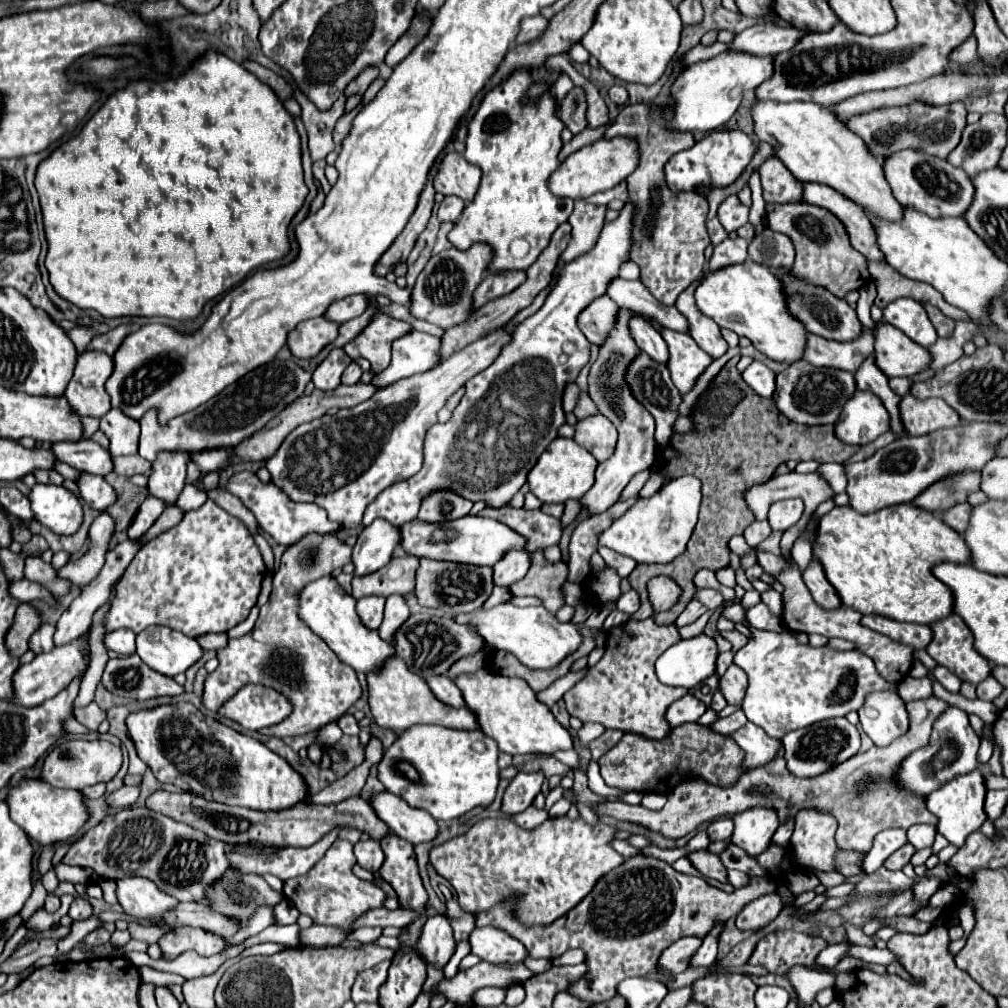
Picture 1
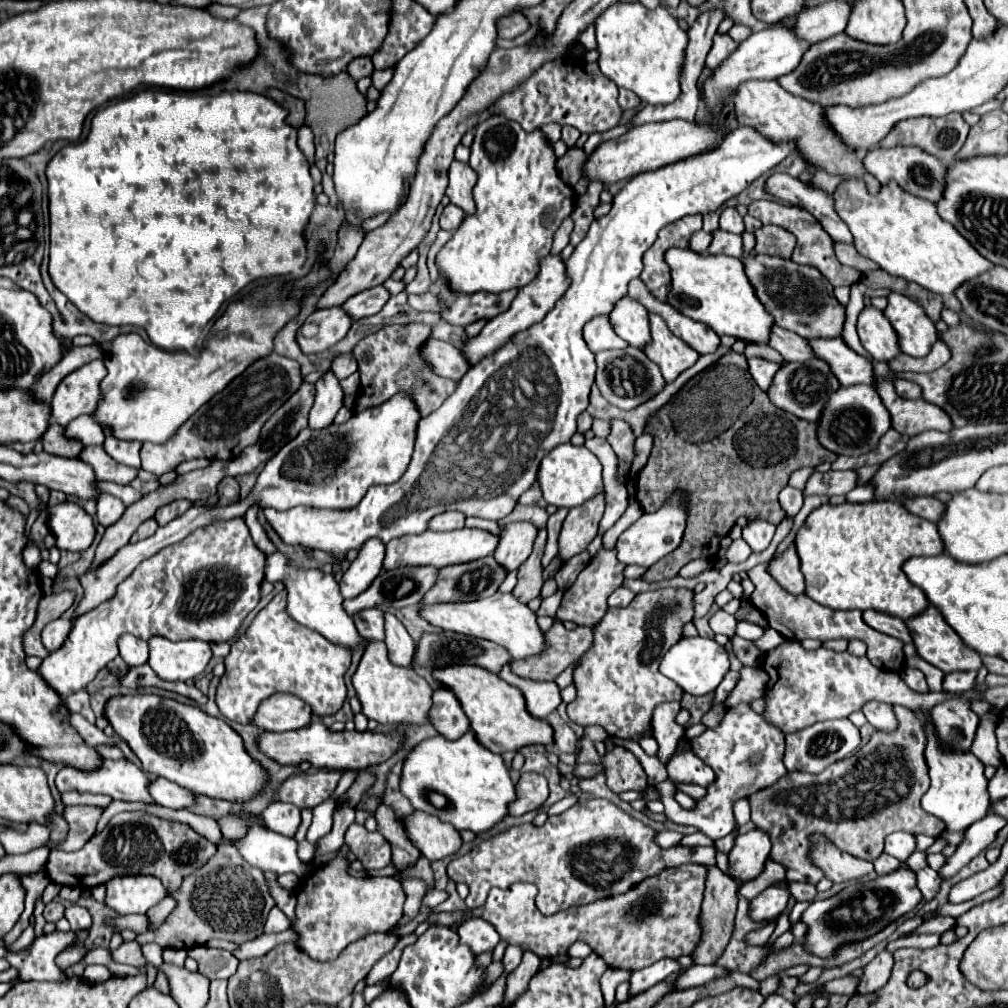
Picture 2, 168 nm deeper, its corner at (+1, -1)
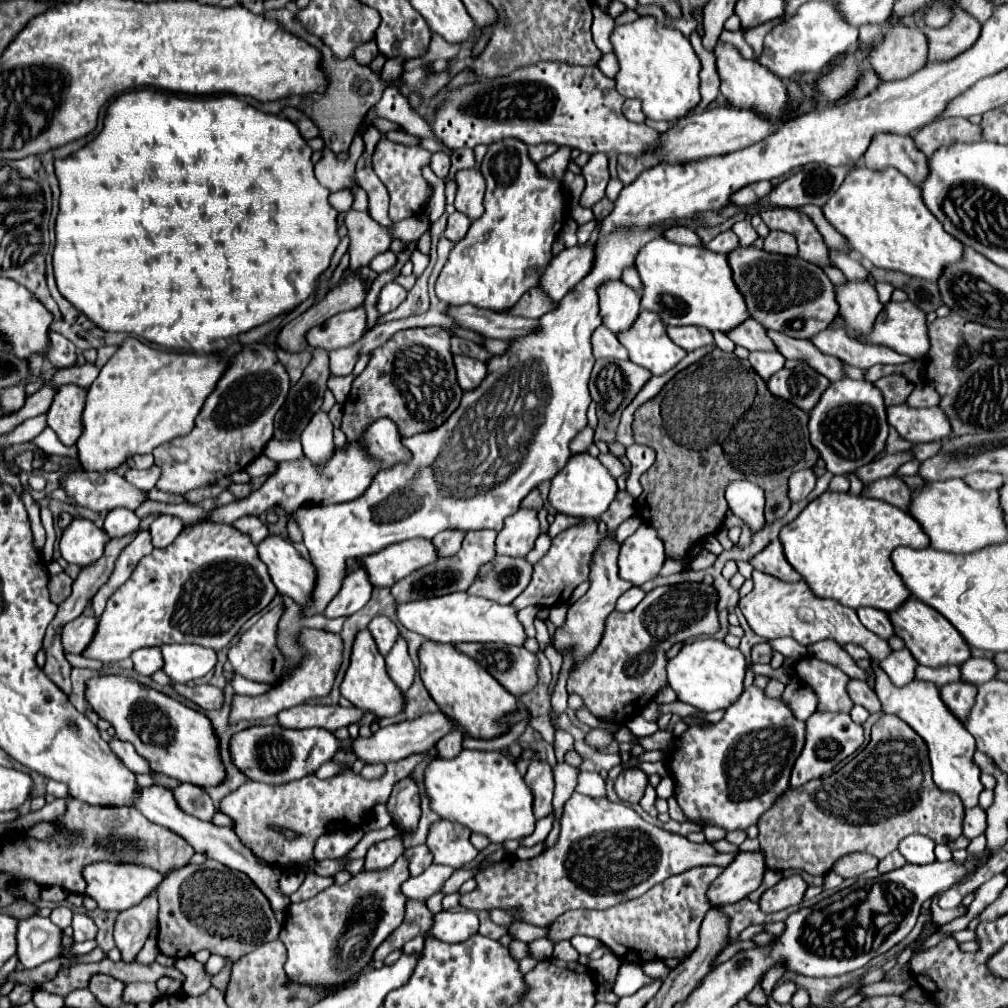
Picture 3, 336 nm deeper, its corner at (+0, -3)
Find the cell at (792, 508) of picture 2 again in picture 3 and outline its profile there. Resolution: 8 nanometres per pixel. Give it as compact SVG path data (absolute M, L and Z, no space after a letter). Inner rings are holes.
M799 470L789 478L787 496L791 502L799 502L799 500L807 498L807 494L813 490L815 480L811 474L813 474L813 470Z

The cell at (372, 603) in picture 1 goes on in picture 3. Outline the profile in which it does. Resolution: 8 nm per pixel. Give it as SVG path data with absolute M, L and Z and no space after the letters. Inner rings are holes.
M375 616L375 618L369 622L367 630L369 630L371 636L375 638L377 648L379 648L379 652L381 652L383 656L391 650L391 646L395 644L395 640L397 640L397 636L399 636L397 626L395 626L387 616Z

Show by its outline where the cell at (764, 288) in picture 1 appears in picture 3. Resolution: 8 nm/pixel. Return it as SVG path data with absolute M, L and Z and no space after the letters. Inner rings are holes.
M655 238L639 250L635 268L643 282L641 308L657 312L665 324L731 332L751 316L743 294L733 282L733 272L725 254Z

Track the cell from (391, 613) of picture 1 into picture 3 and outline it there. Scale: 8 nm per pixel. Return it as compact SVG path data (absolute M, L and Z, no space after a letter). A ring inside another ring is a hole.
M403 636L397 638L395 646L391 648L391 652L385 656L385 662L387 662L387 672L389 676L393 678L393 682L403 690L407 692L407 688L413 684L413 674L415 674L415 666L413 666L413 660L409 656L409 650L407 650L407 642Z

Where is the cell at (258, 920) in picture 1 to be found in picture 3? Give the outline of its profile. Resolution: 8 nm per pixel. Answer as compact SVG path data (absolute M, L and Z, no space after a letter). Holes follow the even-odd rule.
M183 958L175 962L175 968L185 976L183 992L187 996L201 996L211 986L211 974L205 972L205 964L195 958Z

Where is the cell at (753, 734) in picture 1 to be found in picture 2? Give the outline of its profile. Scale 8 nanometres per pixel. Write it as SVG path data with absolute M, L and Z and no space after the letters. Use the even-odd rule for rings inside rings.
M738 704L734 708L728 708L722 724L718 728L706 730L698 738L692 738L690 746L692 752L704 764L708 764L716 774L714 782L706 788L706 796L696 800L696 806L692 810L686 810L674 800L676 788L670 782L662 782L656 788L662 794L662 802L666 806L664 812L668 820L676 824L696 826L712 840L728 836L736 828L736 818L732 808L734 802L740 798L738 794L752 794L766 786L772 786L788 772L782 762L784 748L786 748L784 734L776 726L770 726L770 722L766 722L762 714L756 714L748 704Z

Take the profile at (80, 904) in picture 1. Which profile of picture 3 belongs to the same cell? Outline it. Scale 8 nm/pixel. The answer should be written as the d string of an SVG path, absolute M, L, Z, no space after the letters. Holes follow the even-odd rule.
M75 914L71 926L73 926L73 940L75 942L91 940L97 934L97 926L95 926L95 922L87 914Z

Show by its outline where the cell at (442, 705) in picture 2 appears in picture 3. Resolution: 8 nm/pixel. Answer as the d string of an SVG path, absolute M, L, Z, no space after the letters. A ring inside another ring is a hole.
M451 730L447 736L443 736L443 738L437 742L439 756L443 756L443 758L457 756L457 754L461 752L461 740L463 740L463 734L461 734L459 730Z

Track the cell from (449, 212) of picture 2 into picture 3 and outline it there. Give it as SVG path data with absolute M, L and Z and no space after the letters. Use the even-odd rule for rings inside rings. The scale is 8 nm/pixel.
M453 212L453 214L449 216L449 220L447 220L445 238L453 240L453 242L459 242L459 240L465 236L469 224L471 224L471 220L469 220L465 214L461 214L461 212Z

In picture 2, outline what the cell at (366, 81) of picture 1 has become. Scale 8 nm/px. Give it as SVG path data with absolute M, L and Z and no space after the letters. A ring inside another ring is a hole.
M358 56L354 58L350 64L348 64L348 72L352 74L354 80L360 80L364 76L370 76L374 72L374 66L372 66L372 60L370 56Z

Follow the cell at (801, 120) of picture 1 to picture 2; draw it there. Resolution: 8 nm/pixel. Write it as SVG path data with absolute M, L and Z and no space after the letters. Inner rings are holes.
M754 80L754 82L744 82L734 90L734 110L740 126L752 126L758 132L762 132L766 138L772 142L786 142L786 140L796 140L800 154L808 158L812 164L826 168L830 174L844 174L850 178L862 178L870 192L878 192L880 182L876 182L870 174L866 174L860 158L856 152L846 150L842 142L838 142L838 136L828 128L824 122L824 108L806 102L804 98L798 98L790 92L786 92L776 80Z

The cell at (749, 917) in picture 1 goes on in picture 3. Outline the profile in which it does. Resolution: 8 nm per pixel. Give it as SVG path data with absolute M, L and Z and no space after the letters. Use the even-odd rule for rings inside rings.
M801 876L783 878L779 884L775 884L773 888L769 888L759 898L759 908L765 914L771 914L771 912L785 910L785 908L789 908L793 904L801 904L805 890L807 890L807 884L803 882Z

